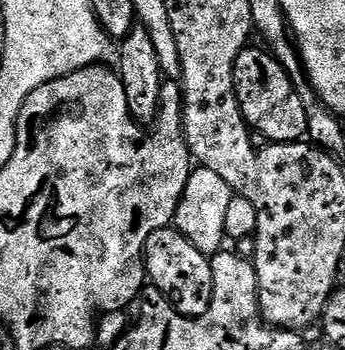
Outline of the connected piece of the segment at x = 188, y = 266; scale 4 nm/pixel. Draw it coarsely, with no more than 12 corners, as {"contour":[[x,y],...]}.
{"contour":[[175,226],[150,233],[147,282],[197,319],[214,293],[212,260]]}

